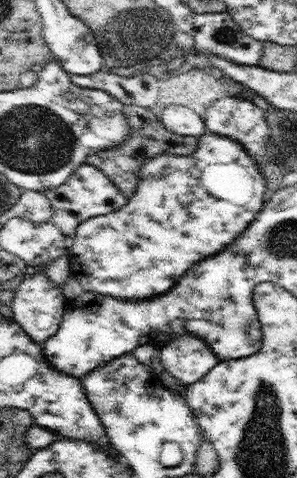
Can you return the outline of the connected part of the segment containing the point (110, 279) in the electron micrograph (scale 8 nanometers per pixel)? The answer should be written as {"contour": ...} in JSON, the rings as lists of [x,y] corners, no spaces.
{"contour":[[[206,130],[199,137],[197,150],[193,154],[189,156],[160,154],[150,158],[141,167],[137,188],[125,203],[125,206],[109,214],[102,214],[80,222],[80,225],[76,228],[75,240],[68,254],[71,277],[77,280],[86,292],[112,296],[116,299],[136,301],[165,294],[165,292],[169,292],[177,284],[177,280],[185,274],[187,268],[191,268],[193,264],[197,264],[197,262],[201,262],[201,260],[205,260],[205,258],[209,258],[213,254],[221,253],[221,250],[225,250],[225,247],[228,247],[236,238],[243,234],[243,231],[257,218],[257,215],[264,207],[264,196],[267,189],[266,178],[263,176],[262,170],[240,142],[231,137]]]}

